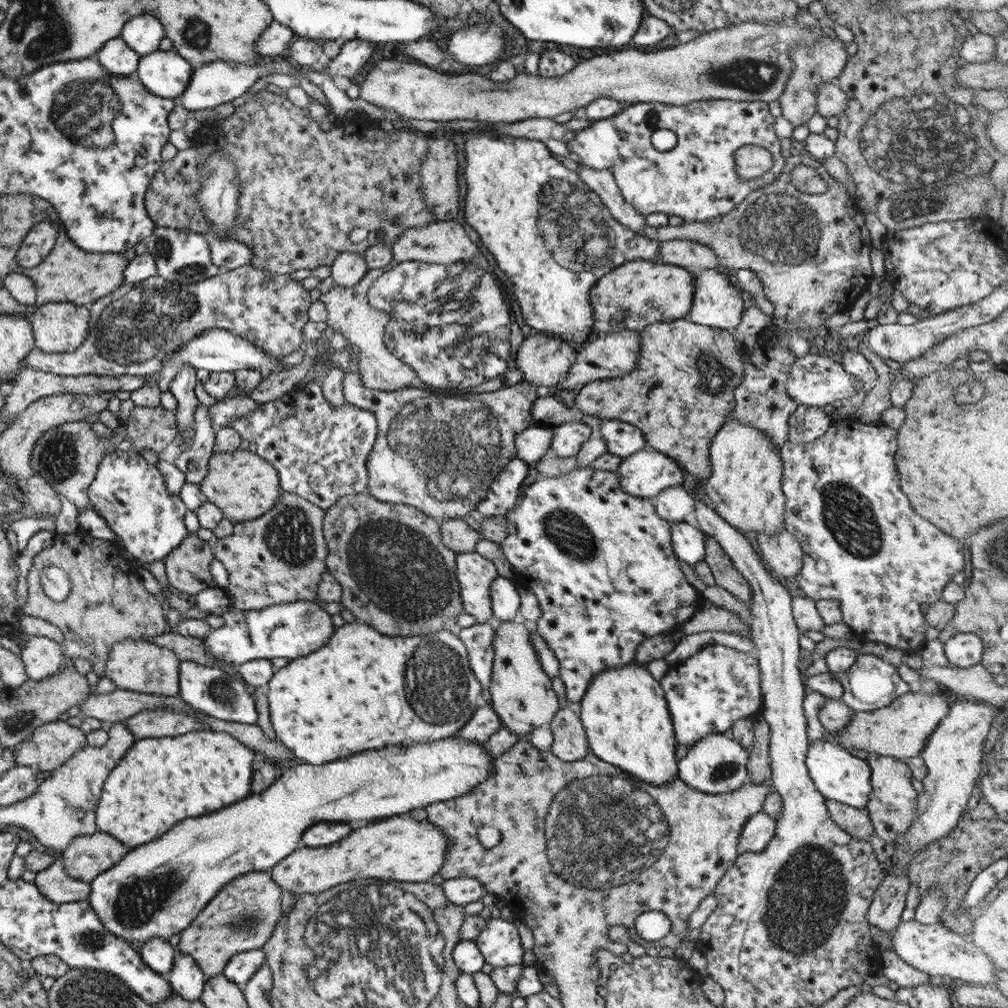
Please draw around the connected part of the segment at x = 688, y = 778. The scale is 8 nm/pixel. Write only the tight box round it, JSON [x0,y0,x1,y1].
[677,733,749,794]

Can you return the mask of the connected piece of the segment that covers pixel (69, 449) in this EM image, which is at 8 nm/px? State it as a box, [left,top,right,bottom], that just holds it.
[29,420,112,510]

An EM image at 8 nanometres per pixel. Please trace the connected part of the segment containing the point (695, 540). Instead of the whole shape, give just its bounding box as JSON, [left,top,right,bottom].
[670,519,705,568]

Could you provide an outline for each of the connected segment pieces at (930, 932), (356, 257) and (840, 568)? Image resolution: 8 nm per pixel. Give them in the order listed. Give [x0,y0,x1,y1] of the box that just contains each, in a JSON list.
[[891,919,998,984],[329,252,367,287],[779,417,963,652]]

